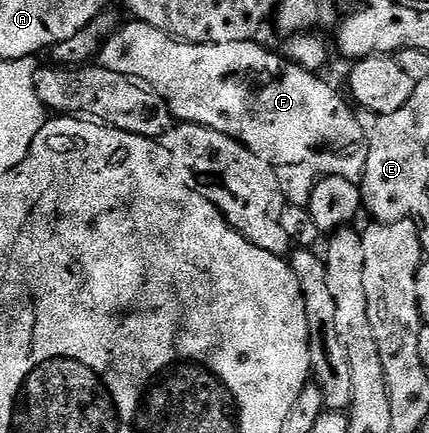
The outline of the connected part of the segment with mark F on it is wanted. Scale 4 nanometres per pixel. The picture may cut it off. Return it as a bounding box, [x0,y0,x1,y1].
[97,20,365,168]

